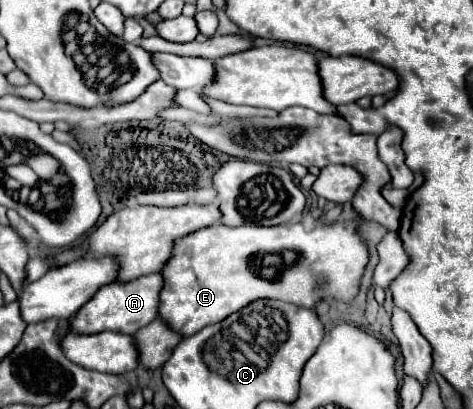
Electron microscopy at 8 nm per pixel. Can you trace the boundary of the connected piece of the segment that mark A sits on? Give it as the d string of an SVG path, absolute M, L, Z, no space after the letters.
M144 275L128 283L108 283L102 285L94 297L78 309L78 313L72 317L70 327L76 335L92 335L102 331L116 331L124 335L134 335L140 327L148 325L156 319L158 311L158 293L162 289L162 275Z

